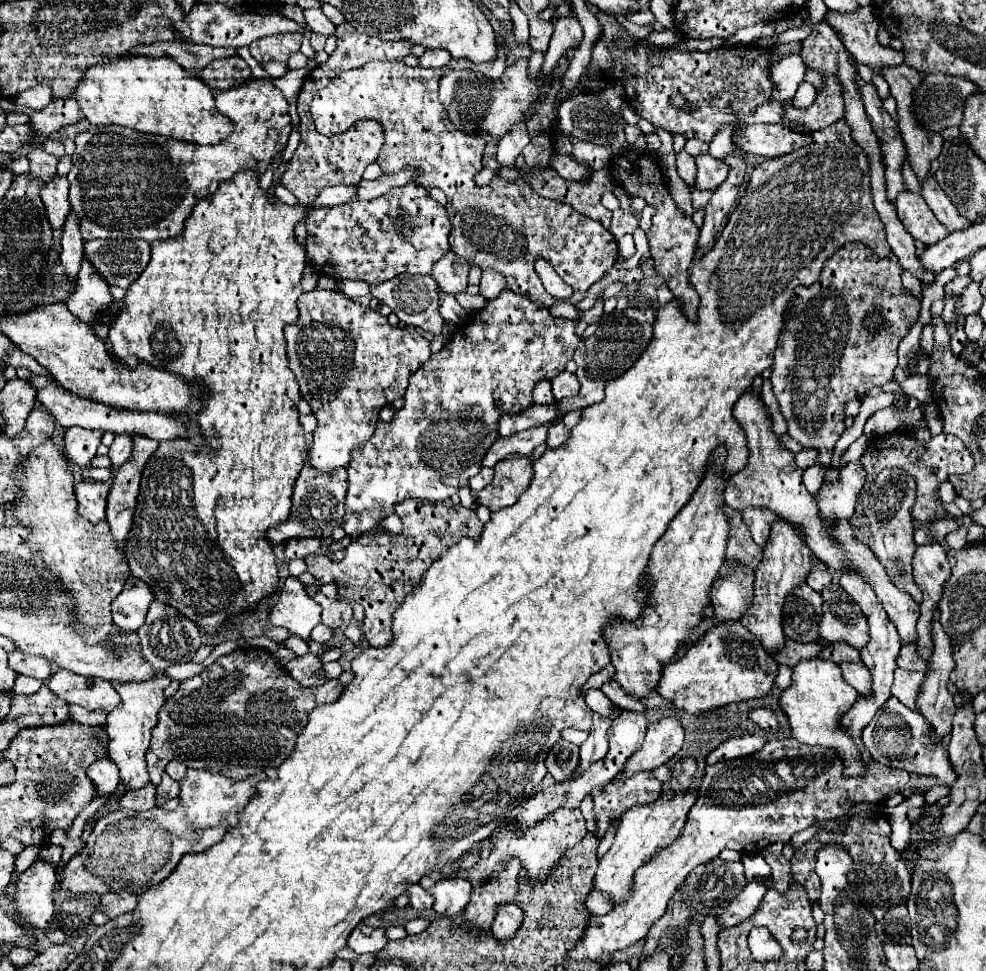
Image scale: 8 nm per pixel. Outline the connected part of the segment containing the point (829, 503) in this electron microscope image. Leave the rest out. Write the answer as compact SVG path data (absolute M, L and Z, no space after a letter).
M861 461L849 463L841 467L841 479L837 481L837 487L823 487L823 491L819 489L815 493L815 503L825 521L831 517L831 513L843 513L843 511L849 511L851 515L855 513L857 495L865 483L865 475L867 473Z

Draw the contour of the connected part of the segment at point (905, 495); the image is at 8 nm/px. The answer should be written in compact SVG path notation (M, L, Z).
M883 469L875 481L871 483L869 491L865 491L863 499L861 499L861 507L863 507L863 515L867 519L869 525L869 549L877 555L877 559L881 561L881 565L885 567L889 579L901 587L905 593L909 593L913 597L913 601L921 601L921 589L913 583L913 569L911 569L911 559L915 553L915 541L913 541L913 503L915 503L917 491L915 491L915 479L903 471L903 469Z

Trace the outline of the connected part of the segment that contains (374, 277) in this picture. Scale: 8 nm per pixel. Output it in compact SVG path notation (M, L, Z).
M407 183L403 187L395 187L389 191L389 195L383 195L373 203L353 201L339 207L321 207L311 211L307 217L307 257L311 259L315 271L323 275L331 275L335 279L361 279L377 285L401 273L431 275L433 265L451 249L447 241L449 233L451 223L445 207L433 201L427 189L417 187L415 183Z

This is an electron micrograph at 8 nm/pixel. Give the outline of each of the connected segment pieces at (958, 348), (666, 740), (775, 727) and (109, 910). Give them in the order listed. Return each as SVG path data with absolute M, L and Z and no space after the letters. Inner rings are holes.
M959 317L959 320L958 320L958 329L959 330L957 330L956 333L951 335L950 346L954 354L957 356L961 355L964 349L964 345L967 341L967 336L964 330L962 330L964 322L965 322L965 317Z
M663 717L649 723L645 741L639 751L635 751L623 769L623 775L635 775L639 771L651 771L665 765L669 759L677 757L683 745L683 727L677 717Z
M753 709L749 719L767 733L779 733L779 723L777 723L773 711L769 711L769 709Z
M121 891L121 893L103 893L101 895L101 907L107 917L119 917L121 913L133 911L137 905L137 895L131 891Z

